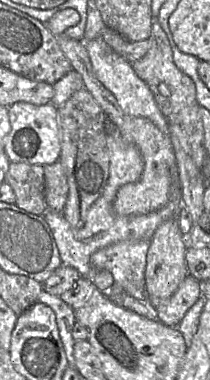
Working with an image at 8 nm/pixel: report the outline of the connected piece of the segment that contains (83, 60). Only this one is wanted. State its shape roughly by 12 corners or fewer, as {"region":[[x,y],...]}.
{"region":[[56,38],[122,138],[144,161],[140,180],[119,188],[120,216],[168,201],[177,169],[170,135],[128,115],[95,76],[83,40]]}

